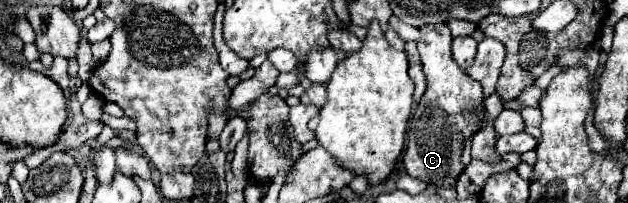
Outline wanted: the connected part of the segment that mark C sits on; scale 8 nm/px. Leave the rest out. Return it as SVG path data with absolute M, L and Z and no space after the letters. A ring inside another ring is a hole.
M444 23L420 27L420 39L416 41L428 87L408 121L404 167L410 177L416 177L434 187L456 187L464 169L460 161L464 141L478 133L486 121L484 115L476 115L484 103L482 87L478 81L466 77L464 69L460 69L458 63L450 57L450 43L452 35ZM466 111L468 115L464 115Z

